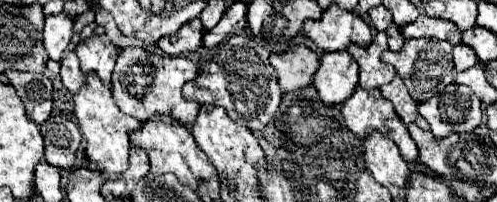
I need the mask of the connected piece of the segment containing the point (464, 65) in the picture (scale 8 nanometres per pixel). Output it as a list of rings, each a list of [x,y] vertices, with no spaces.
[[[462,43],[454,45],[452,55],[454,55],[454,69],[456,71],[466,71],[468,67],[472,67],[472,65],[478,63],[474,51],[470,51],[470,47],[462,47]]]

